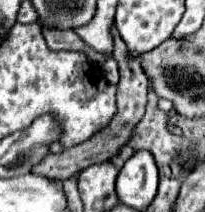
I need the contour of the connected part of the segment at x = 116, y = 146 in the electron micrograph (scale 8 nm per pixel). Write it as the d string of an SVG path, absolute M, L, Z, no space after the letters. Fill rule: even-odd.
M113 28L115 34L115 48L113 48L113 58L119 62L119 70L121 70L121 80L117 84L117 114L113 116L113 120L107 124L107 128L103 128L101 132L97 132L95 136L91 136L89 140L67 148L61 154L49 154L37 168L35 172L45 174L53 180L65 180L73 174L79 174L83 168L105 162L105 160L117 160L117 152L127 144L127 140L131 138L133 128L137 126L137 122L143 118L145 114L145 104L147 104L147 88L149 88L149 80L141 68L139 60L133 60L133 64L129 64L129 54L125 52L125 42L117 36L117 30Z

